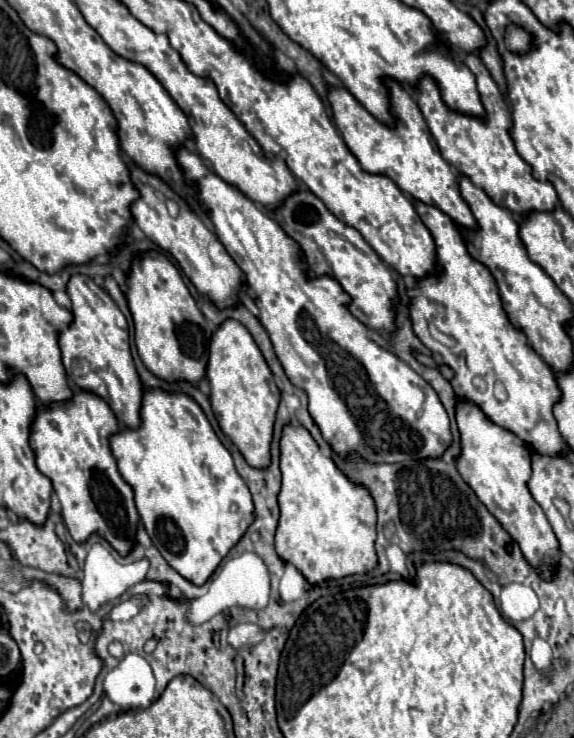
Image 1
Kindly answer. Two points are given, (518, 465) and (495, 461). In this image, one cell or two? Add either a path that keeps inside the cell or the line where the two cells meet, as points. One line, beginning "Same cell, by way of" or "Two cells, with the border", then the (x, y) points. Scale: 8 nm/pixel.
Same cell, by way of (507, 457)

